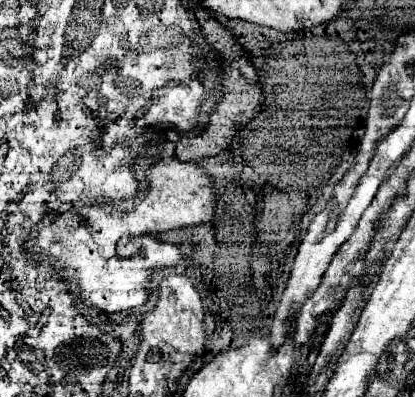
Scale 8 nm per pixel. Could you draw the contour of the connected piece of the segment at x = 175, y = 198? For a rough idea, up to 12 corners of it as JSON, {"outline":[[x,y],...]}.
{"outline":[[153,159],[131,211],[83,209],[99,253],[139,237],[205,223],[215,193],[207,173]]}

